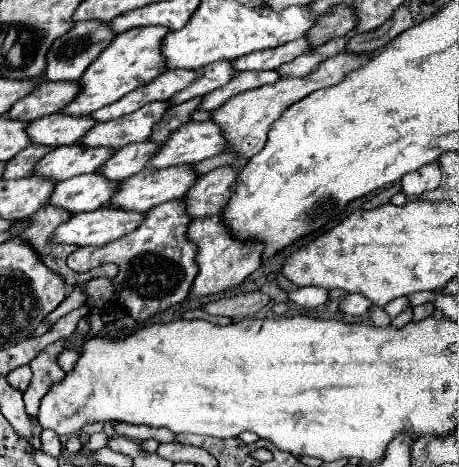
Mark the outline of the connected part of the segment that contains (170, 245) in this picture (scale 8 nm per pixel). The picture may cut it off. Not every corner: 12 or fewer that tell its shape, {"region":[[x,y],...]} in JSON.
{"region":[[182,198],[138,230],[78,248],[68,266],[118,264],[114,304],[136,322],[182,302],[198,246]]}

